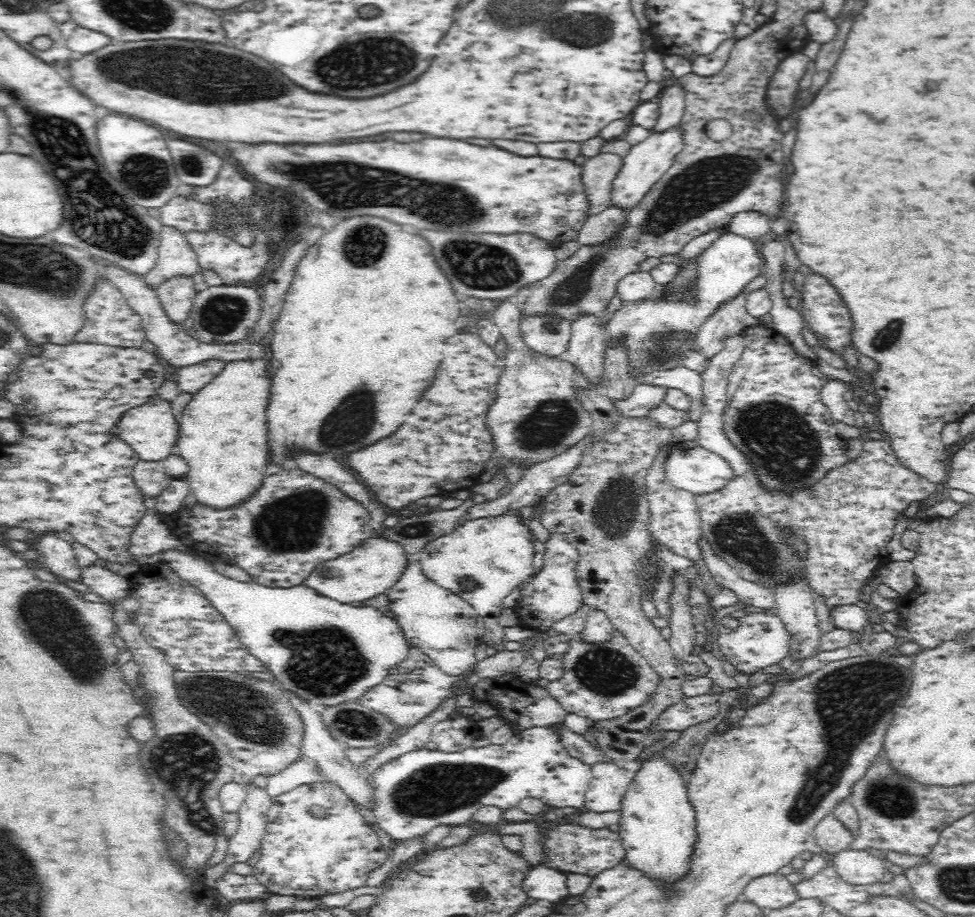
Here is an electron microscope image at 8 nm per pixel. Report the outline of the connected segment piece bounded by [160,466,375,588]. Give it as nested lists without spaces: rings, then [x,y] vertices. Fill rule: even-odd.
[[[293,466],[285,468],[280,474],[264,476],[258,486],[237,503],[216,507],[194,500],[194,504],[183,502],[176,512],[160,517],[175,538],[180,538],[189,550],[209,563],[221,561],[238,566],[252,582],[274,588],[301,584],[301,580],[318,563],[348,554],[374,536],[375,532],[368,526],[366,511],[357,502],[346,498],[331,484]]]

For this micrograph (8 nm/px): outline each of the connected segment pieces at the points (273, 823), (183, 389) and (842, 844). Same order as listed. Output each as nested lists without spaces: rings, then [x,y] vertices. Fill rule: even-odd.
[[[323,778],[269,799],[265,833],[252,873],[270,893],[294,894],[284,888],[300,888],[334,894],[364,886],[367,872],[388,856],[389,844],[381,831],[366,822],[336,783]]]
[[[210,360],[188,367],[176,367],[175,387],[180,394],[192,394],[207,383],[222,366],[223,362]]]
[[[831,813],[826,814],[822,820],[818,820],[813,835],[817,846],[825,855],[850,847],[853,839],[850,828],[837,820]]]

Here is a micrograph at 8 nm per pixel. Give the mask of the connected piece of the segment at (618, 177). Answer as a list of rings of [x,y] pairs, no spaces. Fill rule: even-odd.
[[[673,128],[662,134],[650,134],[642,142],[632,145],[630,150],[621,156],[621,163],[610,179],[607,186],[607,194],[610,197],[610,207],[616,211],[626,211],[642,200],[644,193],[651,188],[655,180],[666,173],[670,166],[671,158],[681,149],[681,138],[679,132]]]

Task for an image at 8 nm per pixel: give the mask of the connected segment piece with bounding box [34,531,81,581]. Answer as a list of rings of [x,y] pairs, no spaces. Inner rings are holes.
[[[46,531],[46,534],[34,539],[34,544],[40,552],[40,559],[46,564],[47,570],[54,573],[62,581],[79,580],[81,568],[73,559],[71,543],[63,540],[54,534]]]

